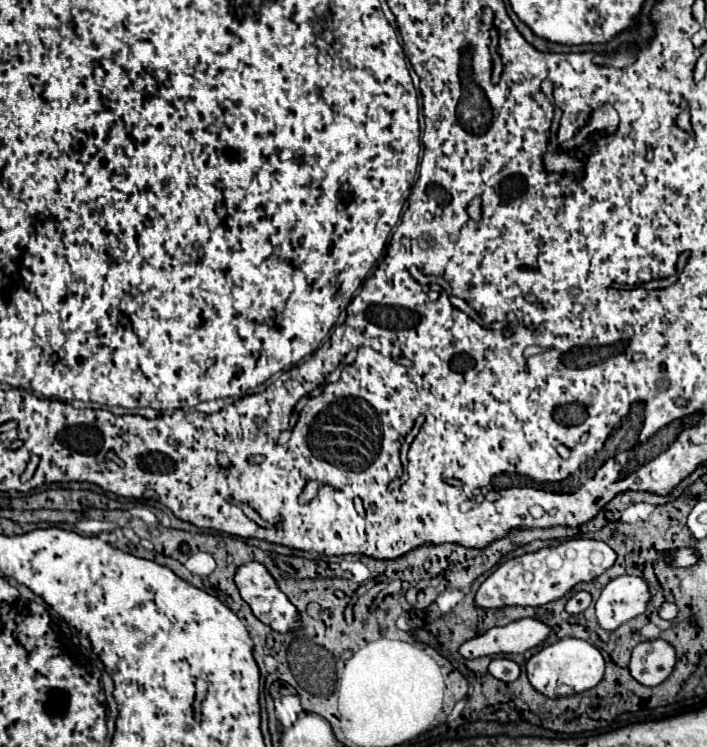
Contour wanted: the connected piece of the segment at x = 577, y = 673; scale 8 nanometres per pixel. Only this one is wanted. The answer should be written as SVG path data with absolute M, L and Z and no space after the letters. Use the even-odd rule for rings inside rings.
M562 638L546 648L542 648L540 652L536 652L528 662L526 662L526 674L530 684L552 684L552 680L558 684L564 682L568 678L568 674L572 674L570 678L570 686L574 688L574 692L584 692L594 688L604 676L604 657L596 646L586 644L586 648L574 648L572 654L572 638Z

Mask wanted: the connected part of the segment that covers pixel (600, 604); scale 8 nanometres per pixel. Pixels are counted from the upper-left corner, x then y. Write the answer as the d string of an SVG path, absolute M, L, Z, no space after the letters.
M620 576L608 582L596 602L596 618L602 628L616 630L620 624L646 612L650 602L648 584L638 576Z

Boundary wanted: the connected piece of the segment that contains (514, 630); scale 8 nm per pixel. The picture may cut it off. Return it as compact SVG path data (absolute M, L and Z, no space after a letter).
M522 618L502 628L492 628L486 634L468 640L460 646L460 654L466 660L474 660L490 654L508 654L508 652L524 652L540 642L544 642L550 634L550 628L536 618Z

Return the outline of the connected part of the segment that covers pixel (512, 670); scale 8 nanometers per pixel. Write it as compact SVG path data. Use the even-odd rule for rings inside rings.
M496 658L490 662L488 672L502 682L514 682L520 676L520 666L508 658Z

